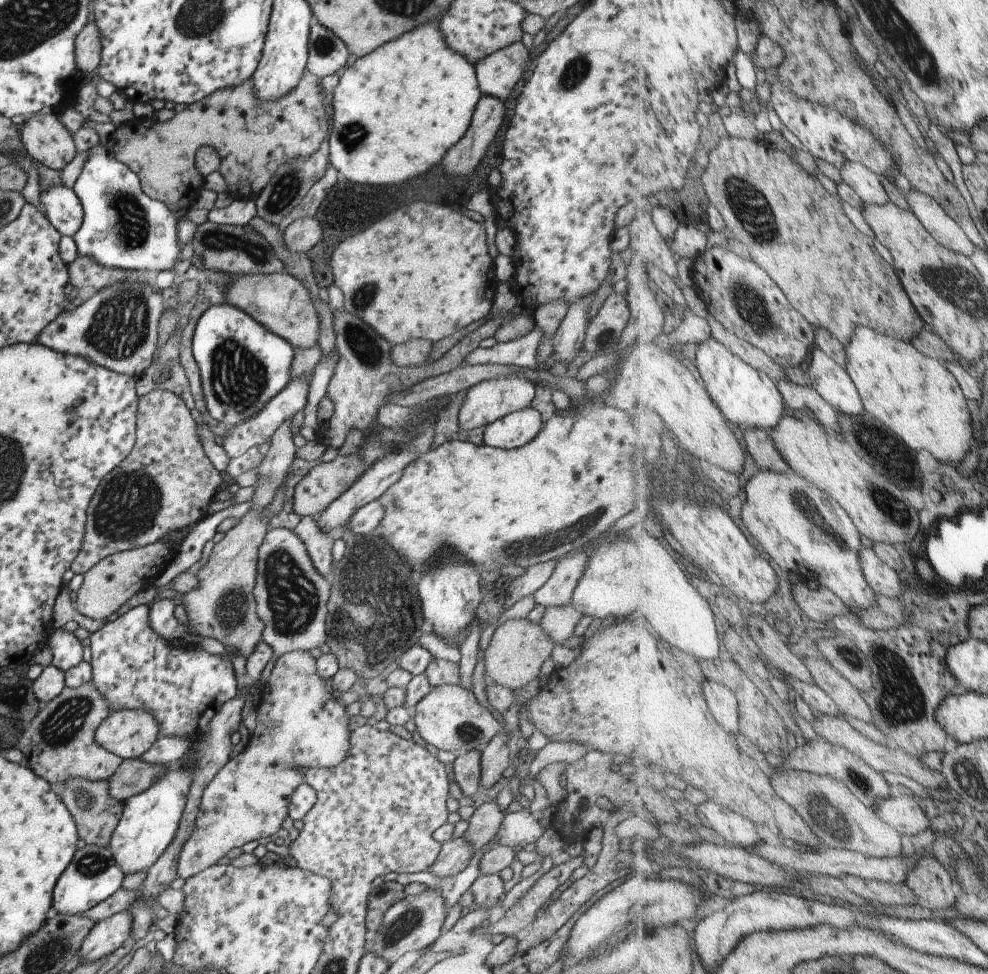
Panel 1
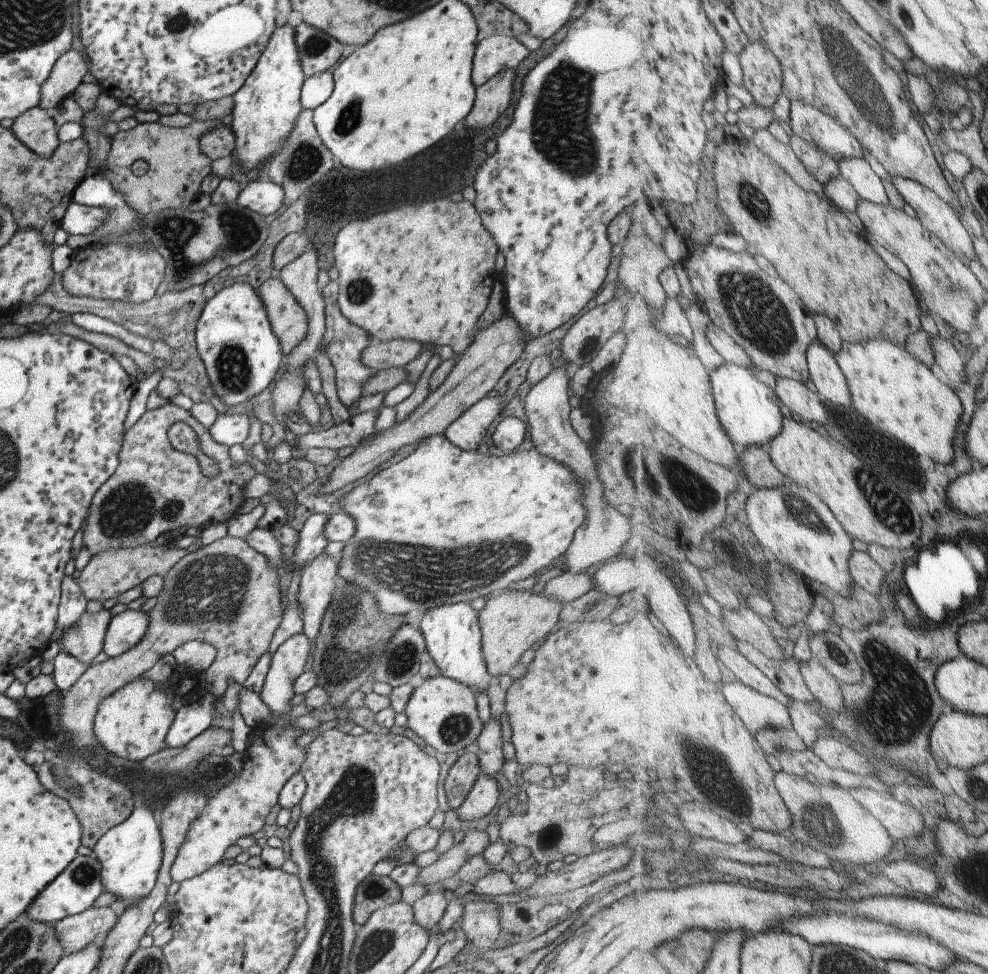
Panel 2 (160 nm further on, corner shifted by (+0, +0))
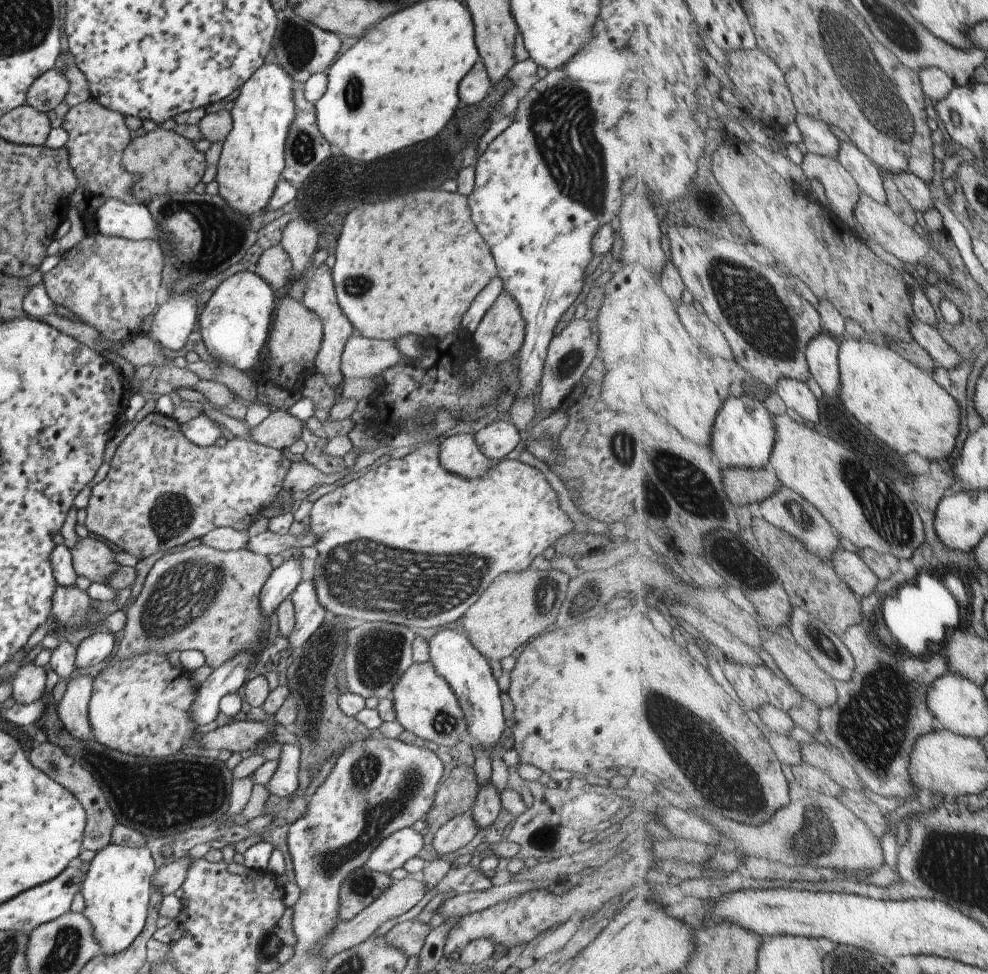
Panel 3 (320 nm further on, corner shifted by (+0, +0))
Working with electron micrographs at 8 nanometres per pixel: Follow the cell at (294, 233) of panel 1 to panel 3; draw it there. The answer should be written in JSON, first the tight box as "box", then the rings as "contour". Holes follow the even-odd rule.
{"box":[254,246,291,291],"contour":[[[273,246],[261,254],[254,274],[257,274],[271,291],[281,290],[291,276],[291,260],[281,246]]]}

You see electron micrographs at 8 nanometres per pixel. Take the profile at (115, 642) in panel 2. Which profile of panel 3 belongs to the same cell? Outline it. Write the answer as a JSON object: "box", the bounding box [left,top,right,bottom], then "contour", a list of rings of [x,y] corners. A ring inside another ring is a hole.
{"box":[74,631,115,670],"contour":[[[108,631],[93,634],[79,640],[79,646],[74,650],[75,669],[83,670],[87,666],[95,666],[109,656],[115,642],[113,633]]]}

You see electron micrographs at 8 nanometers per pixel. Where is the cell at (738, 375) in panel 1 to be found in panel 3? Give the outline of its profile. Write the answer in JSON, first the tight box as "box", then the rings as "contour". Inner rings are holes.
{"box":[710,394,777,468],"contour":[[[754,394],[729,396],[723,402],[722,411],[714,425],[710,450],[725,468],[766,468],[770,466],[777,435],[776,417]]]}

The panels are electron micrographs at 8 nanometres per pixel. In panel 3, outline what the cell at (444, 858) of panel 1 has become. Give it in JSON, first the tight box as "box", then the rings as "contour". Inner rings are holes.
{"box":[385,918,431,958],"contour":[[[412,918],[395,924],[393,928],[387,932],[385,940],[387,940],[387,944],[399,948],[399,950],[409,958],[421,952],[424,940],[430,930],[431,927],[429,924]]]}

